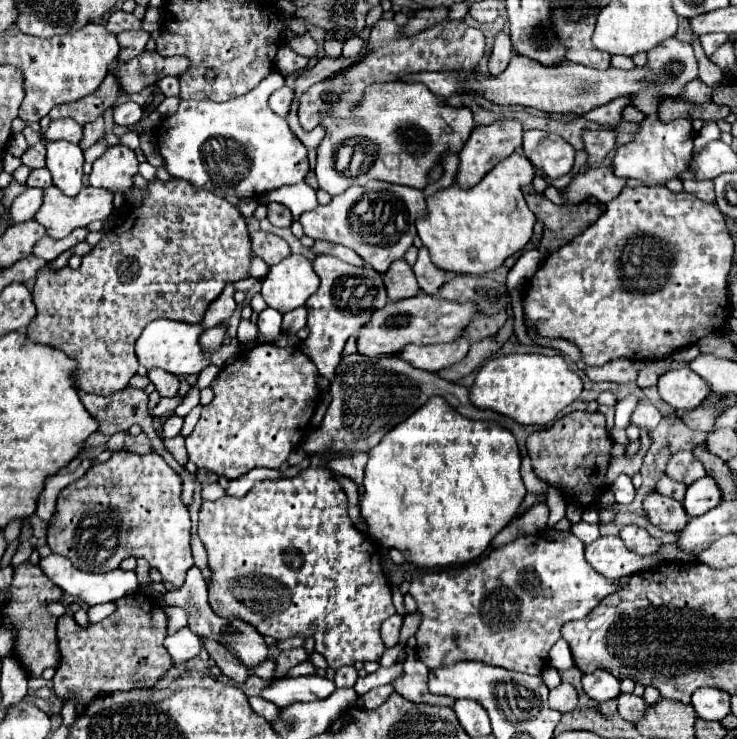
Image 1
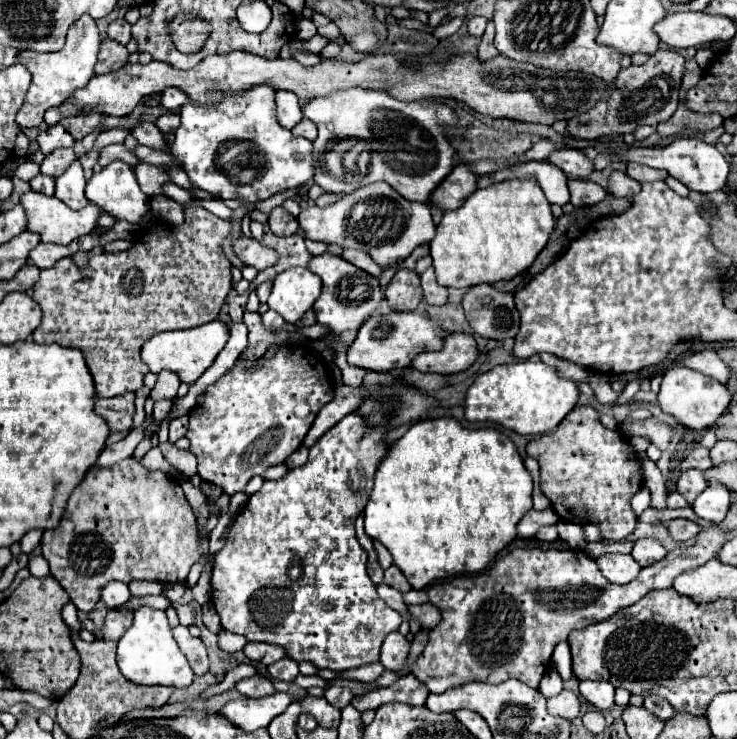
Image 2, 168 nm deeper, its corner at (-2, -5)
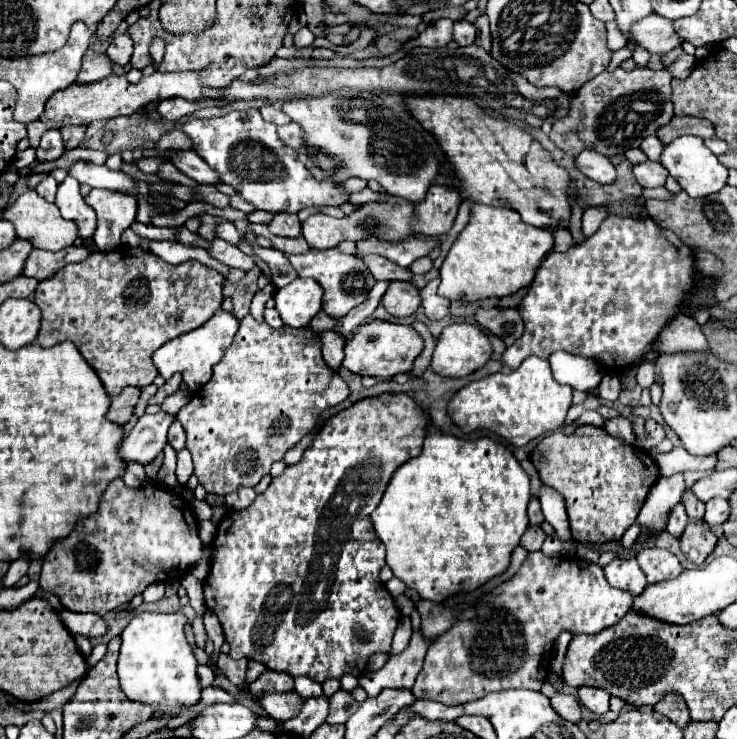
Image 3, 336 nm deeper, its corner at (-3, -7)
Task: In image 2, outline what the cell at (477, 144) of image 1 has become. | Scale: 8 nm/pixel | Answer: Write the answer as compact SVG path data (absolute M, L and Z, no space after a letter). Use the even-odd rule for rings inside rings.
M458 164L450 176L434 190L430 202L440 206L442 210L454 210L464 204L468 196L478 190L478 174L472 172L470 164Z

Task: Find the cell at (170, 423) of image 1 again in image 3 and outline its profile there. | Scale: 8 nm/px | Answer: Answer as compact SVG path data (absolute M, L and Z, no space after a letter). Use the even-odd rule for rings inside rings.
M175 420L173 424L171 424L171 428L169 428L169 444L179 452L179 450L183 450L185 448L185 430L183 430L183 426Z

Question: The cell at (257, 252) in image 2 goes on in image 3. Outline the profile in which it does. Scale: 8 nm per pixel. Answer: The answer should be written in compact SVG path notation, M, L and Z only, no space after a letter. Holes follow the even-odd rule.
M213 238L211 246L207 250L217 262L225 264L227 268L241 268L241 270L251 270L255 266L253 258L243 254L237 246L221 240L221 238Z

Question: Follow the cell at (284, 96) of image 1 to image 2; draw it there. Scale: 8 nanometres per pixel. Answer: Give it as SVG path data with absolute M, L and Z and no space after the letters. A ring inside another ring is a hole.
M286 90L276 92L276 116L284 128L294 128L302 120L302 108L298 96Z

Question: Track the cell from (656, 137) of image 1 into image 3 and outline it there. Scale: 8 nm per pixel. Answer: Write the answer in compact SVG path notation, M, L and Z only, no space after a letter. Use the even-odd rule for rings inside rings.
M647 160L647 162L643 162L643 164L637 164L637 166L633 168L633 174L635 174L637 182L639 182L643 188L663 186L663 184L665 184L665 178L669 176L661 162L651 162L651 160Z

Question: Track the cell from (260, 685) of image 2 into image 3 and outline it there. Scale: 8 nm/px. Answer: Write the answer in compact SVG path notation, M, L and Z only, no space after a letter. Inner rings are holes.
M297 692L283 694L265 694L259 698L259 704L267 710L267 714L279 722L295 718L299 714L299 706L303 706L303 698Z

